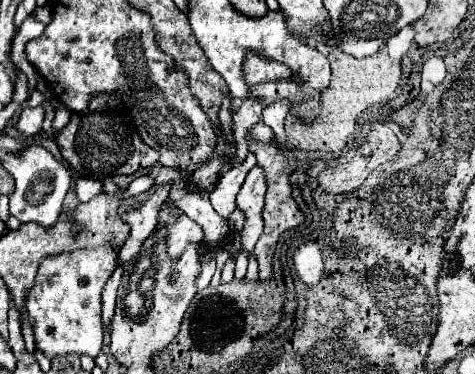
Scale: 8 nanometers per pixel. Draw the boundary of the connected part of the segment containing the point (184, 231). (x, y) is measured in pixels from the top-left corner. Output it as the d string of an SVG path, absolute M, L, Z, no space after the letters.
M167 204L160 209L158 215L158 227L166 229L164 245L172 261L178 261L188 245L202 245L204 243L204 231L202 227L188 219L186 215L176 215L172 207Z

